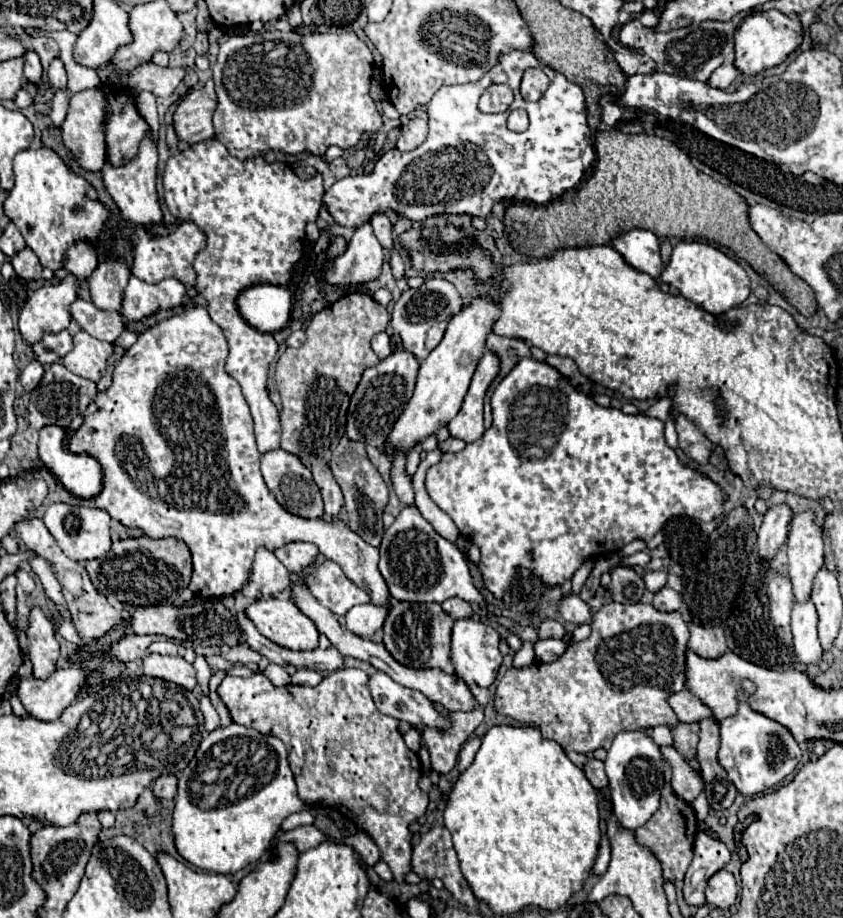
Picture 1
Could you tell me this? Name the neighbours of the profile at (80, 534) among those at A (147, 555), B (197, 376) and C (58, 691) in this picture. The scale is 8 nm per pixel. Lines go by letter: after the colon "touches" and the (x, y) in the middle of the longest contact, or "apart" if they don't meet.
A: touches (105, 555)
B: touches (105, 510)
C: apart

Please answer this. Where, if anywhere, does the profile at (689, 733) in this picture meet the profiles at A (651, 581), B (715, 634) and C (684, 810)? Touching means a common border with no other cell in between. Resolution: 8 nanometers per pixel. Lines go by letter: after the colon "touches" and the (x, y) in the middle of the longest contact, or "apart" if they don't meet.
A: apart
B: apart
C: apart

